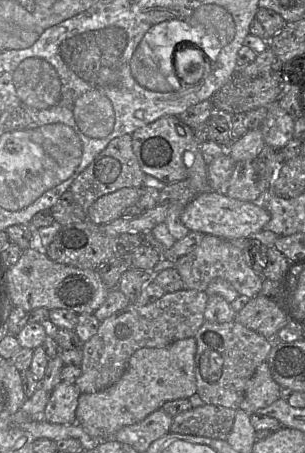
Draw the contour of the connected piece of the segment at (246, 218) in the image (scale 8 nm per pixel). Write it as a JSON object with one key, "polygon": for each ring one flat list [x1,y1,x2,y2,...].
{"polygon":[[205,191,191,200,181,213,181,222,192,232,214,235,226,240,248,237,260,232,270,221,270,213,261,202,245,202,226,195,223,191]]}

